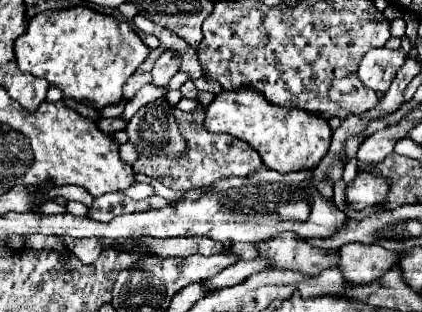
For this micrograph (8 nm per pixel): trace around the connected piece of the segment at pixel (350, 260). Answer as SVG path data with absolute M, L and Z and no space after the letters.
M350 243L338 249L336 269L348 283L364 285L374 281L374 277L382 277L382 273L394 267L394 261L398 261L398 253L390 253L380 245Z

